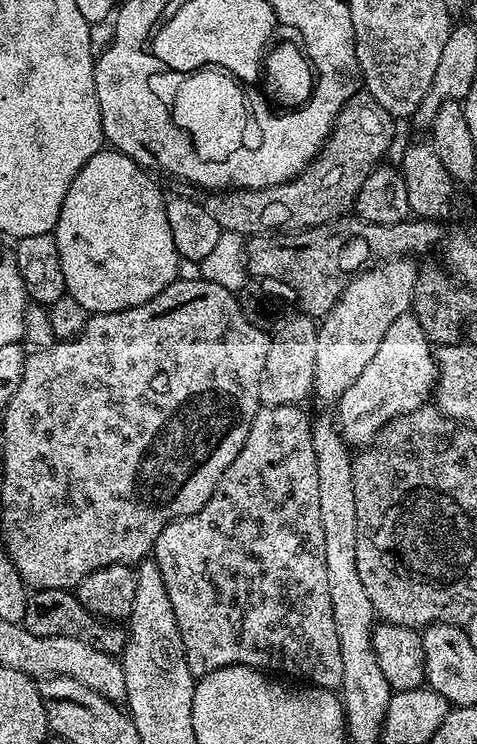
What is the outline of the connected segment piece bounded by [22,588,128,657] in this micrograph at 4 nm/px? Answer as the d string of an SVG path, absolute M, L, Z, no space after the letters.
M66 588L33 591L26 602L22 623L26 630L30 630L30 634L38 638L74 638L78 642L86 642L86 646L94 646L94 650L102 650L102 654L115 657L123 653L128 641L128 633L123 627L90 614L90 610L78 602L75 591Z

